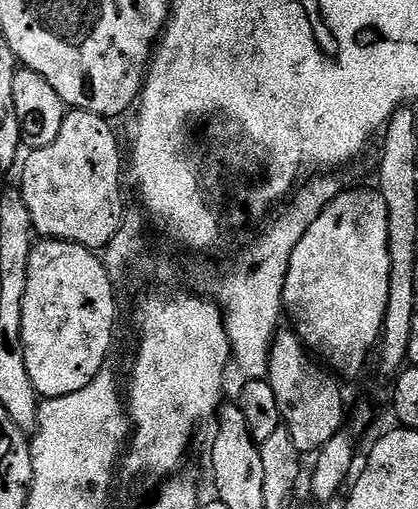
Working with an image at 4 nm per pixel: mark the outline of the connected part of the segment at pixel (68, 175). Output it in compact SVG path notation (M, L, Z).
M70 109L64 119L64 127L60 127L60 135L56 139L56 143L48 143L48 147L40 147L39 149L29 150L25 154L22 165L22 182L20 188L22 198L28 207L28 213L32 215L32 223L34 224L35 234L39 238L49 239L52 241L71 241L77 245L83 245L85 249L93 249L102 251L109 246L110 241L120 231L124 220L124 212L122 213L122 173L124 177L124 149L118 146L118 137L114 134L114 129L107 118L96 115L92 111L84 111L83 109Z

